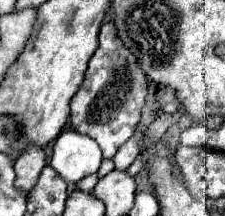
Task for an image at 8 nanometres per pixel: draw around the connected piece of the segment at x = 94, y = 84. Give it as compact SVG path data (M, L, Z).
M112 21L102 25L98 41L100 45L88 63L86 79L70 103L70 123L74 131L96 139L104 157L114 157L118 147L134 135L134 129L142 117L142 107L148 93L148 79L142 73L136 57L118 39Z

